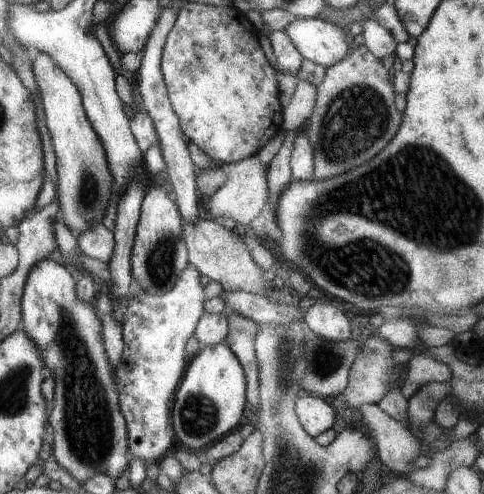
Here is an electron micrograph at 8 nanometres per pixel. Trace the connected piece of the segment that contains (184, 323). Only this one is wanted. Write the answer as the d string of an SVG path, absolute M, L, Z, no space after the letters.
M187 263L179 274L173 289L164 294L151 295L141 290L127 306L122 325L124 348L116 370L116 386L120 399L120 410L126 421L128 448L132 457L145 460L147 464L159 463L169 451L176 433L171 421L171 408L186 360L187 340L195 333L199 318L204 314L205 288L199 280L200 271Z

